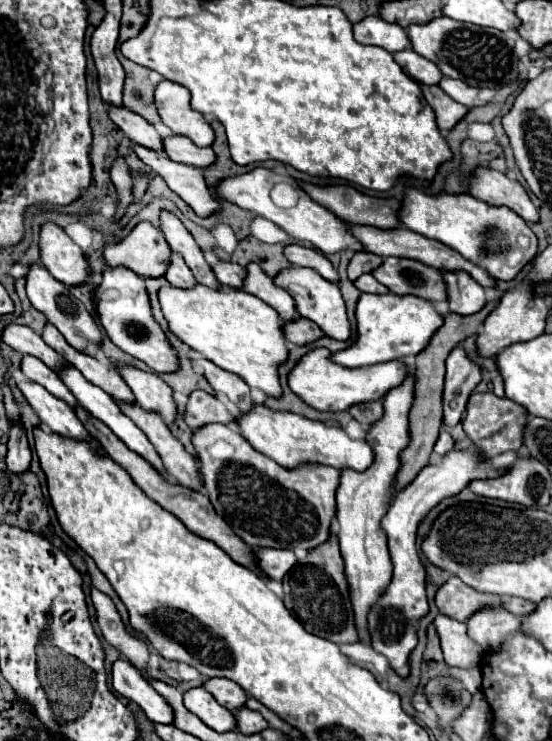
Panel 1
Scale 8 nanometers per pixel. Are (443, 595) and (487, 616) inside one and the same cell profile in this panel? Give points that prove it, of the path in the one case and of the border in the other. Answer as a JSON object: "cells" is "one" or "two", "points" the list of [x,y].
{"cells":"two","points":[[466,622],[470,615],[473,615],[476,611],[479,611],[482,607],[502,606]]}

